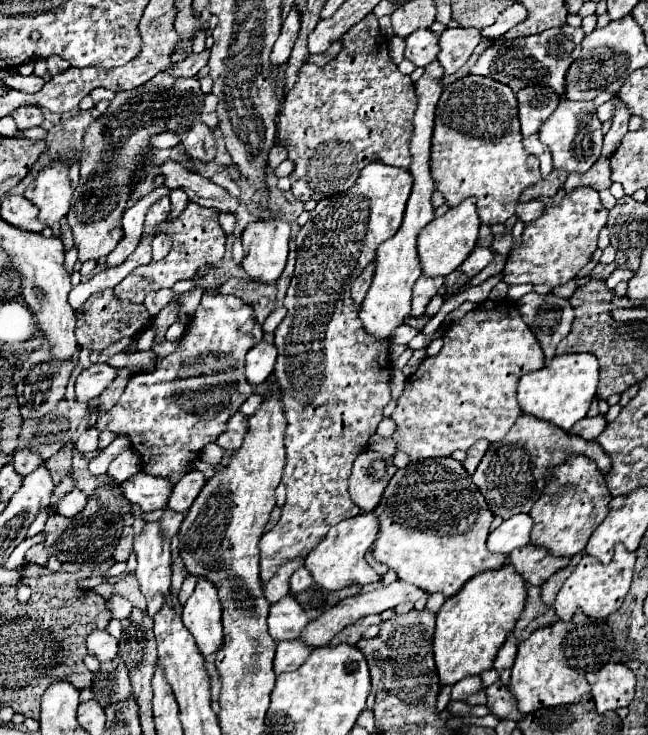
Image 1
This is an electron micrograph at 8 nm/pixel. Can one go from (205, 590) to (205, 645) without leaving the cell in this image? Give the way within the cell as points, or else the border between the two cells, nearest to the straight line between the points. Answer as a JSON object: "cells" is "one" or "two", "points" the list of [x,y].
{"cells":"one","points":[[199,618]]}

